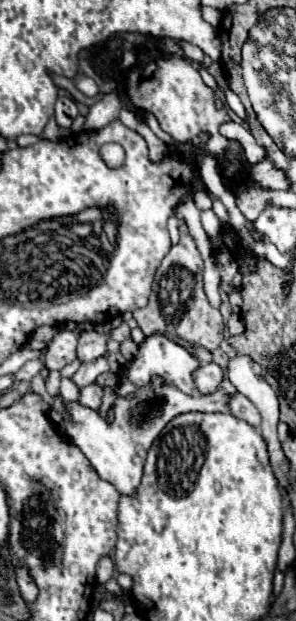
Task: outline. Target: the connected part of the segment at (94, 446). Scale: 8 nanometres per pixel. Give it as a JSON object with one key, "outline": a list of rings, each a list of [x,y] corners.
{"outline":[[[154,377],[148,385],[140,387],[134,395],[128,397],[116,395],[112,403],[112,413],[114,413],[112,423],[104,415],[100,415],[100,409],[90,409],[80,401],[66,401],[62,395],[52,397],[52,409],[62,415],[66,435],[86,455],[86,459],[92,463],[96,473],[102,479],[110,481],[120,493],[132,495],[140,483],[146,453],[152,441],[164,429],[164,425],[168,425],[174,417],[188,411],[202,411],[202,413],[228,411],[226,395],[232,393],[236,393],[236,389],[228,383],[228,379],[222,383],[220,391],[208,395],[196,395],[196,393],[186,395],[178,387],[168,385],[162,377]]]}

